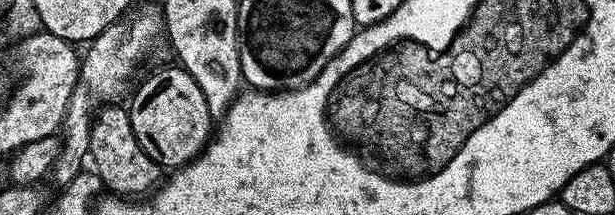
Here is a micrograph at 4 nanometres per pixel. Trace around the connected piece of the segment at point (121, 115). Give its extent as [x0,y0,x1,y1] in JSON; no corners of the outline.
[89,105,165,197]

